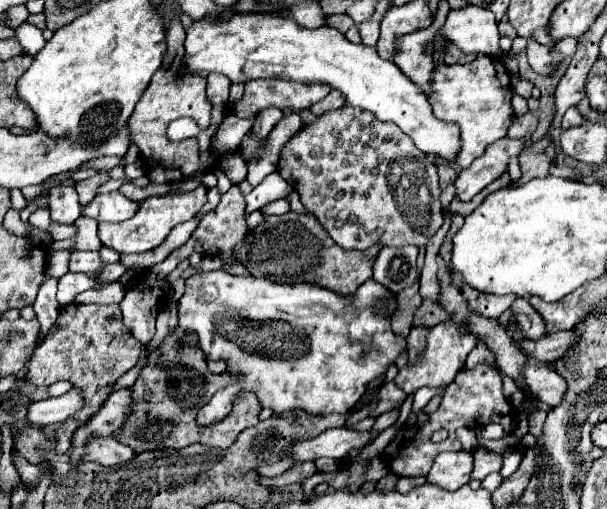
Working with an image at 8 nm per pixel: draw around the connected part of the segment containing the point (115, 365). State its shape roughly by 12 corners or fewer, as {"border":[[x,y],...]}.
{"border":[[117,305],[61,309],[27,381],[69,381],[83,409],[53,429],[55,453],[145,347]]}

